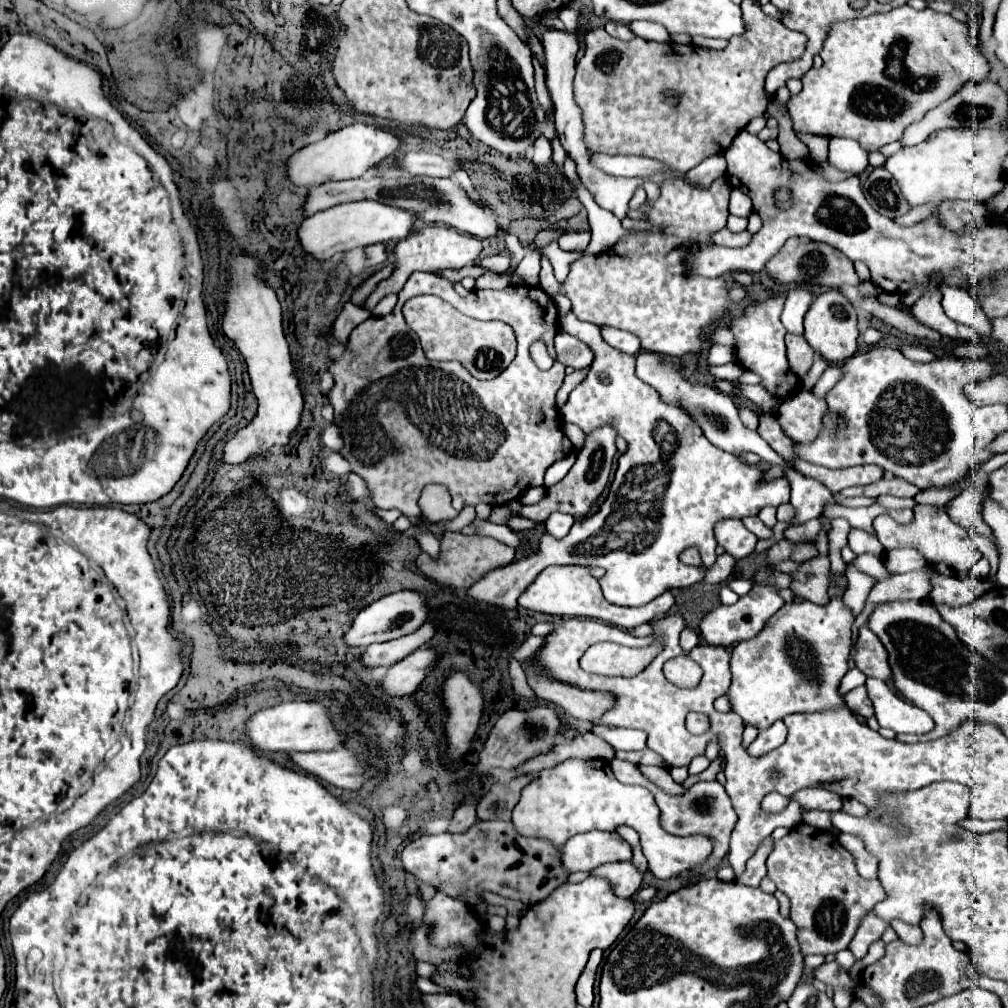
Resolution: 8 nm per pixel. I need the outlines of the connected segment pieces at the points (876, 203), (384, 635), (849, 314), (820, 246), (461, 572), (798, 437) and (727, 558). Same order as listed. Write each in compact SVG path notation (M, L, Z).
M874 168L870 178L872 178L872 190L864 190L864 196L876 212L888 218L896 218L910 210L906 198L902 196L898 184L894 182L892 174L886 168Z
M402 590L402 592L394 592L388 594L380 600L374 600L372 604L364 606L352 620L350 628L344 632L342 640L346 646L350 648L366 648L374 642L386 642L386 640L394 640L400 636L406 636L414 630L418 630L424 620L428 616L426 610L426 598L420 592L412 592L412 590Z
M828 290L816 296L810 310L804 316L804 338L806 342L818 352L826 362L840 364L846 358L854 356L856 352L856 338L858 338L858 322L856 310L848 298L844 298L838 290Z
M790 238L778 254L766 262L766 272L782 284L796 284L796 286L826 286L826 288L840 288L844 284L860 286L862 280L858 278L854 264L848 256L844 256L834 246L824 242L812 242L808 238Z
M446 532L442 538L440 558L432 560L428 554L420 554L416 558L416 566L432 582L436 582L444 588L464 590L464 588L470 588L482 576L486 576L490 570L510 564L512 558L514 558L514 550L490 536L478 536L478 534L466 536L462 532Z
M798 392L796 396L782 402L778 408L778 420L784 432L798 444L812 442L820 428L822 416L826 412L826 402L818 400L812 392Z
M722 554L718 556L718 560L708 566L704 570L704 582L710 582L710 584L718 584L718 582L724 582L732 572L734 572L734 566L736 566L736 560L730 556L730 554Z

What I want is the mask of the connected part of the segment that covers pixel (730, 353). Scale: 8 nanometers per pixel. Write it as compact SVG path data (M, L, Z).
M712 346L710 354L708 354L708 364L710 366L724 366L724 364L734 364L738 362L738 356L734 352L734 348L726 348L726 346Z

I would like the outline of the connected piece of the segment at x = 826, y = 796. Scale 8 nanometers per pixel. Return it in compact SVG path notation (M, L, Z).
M802 788L792 796L802 812L806 810L830 810L830 812L838 812L842 808L842 798L826 788Z

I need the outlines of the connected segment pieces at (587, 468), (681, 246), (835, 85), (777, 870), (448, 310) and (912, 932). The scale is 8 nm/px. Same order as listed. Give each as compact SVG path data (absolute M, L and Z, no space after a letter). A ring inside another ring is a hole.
M602 426L598 430L594 430L592 434L586 436L586 442L584 442L584 448L580 450L574 466L570 468L570 472L558 482L554 484L552 488L548 488L544 500L540 504L534 504L534 506L524 506L520 504L518 500L512 500L508 502L508 510L516 516L522 516L522 518L530 518L534 522L544 522L552 512L566 512L566 514L572 514L574 518L582 518L588 514L590 506L598 500L598 496L602 494L602 490L606 488L608 484L608 476L610 476L610 470L612 470L612 460L614 460L614 454L616 454L616 430L610 428L610 426Z
M716 178L710 186L702 188L690 184L686 180L666 180L660 186L660 196L652 202L644 202L642 210L646 214L646 222L652 224L650 230L632 230L622 236L612 248L600 254L584 254L582 258L570 264L570 272L566 278L566 296L572 302L572 312L576 318L592 322L596 326L608 324L622 330L632 332L640 338L640 344L648 352L664 354L664 356L682 356L694 354L702 356L702 348L708 336L716 326L726 324L734 318L734 306L728 296L732 280L726 276L720 278L704 278L686 266L686 258L692 246L712 246L712 234L726 228L729 217L728 205L730 184L726 178Z
M910 6L894 8L886 14L868 18L856 18L848 22L834 22L828 30L828 38L820 50L824 60L822 68L804 74L802 92L792 96L788 112L796 130L820 134L820 136L854 138L866 150L878 150L884 144L900 140L906 126L924 118L924 114L956 94L964 82L984 82L990 74L988 60L976 50L972 32L966 22L940 14L932 8L914 10Z
M804 822L774 844L766 864L768 876L792 902L790 918L798 928L798 942L804 956L828 956L848 948L862 916L886 898L878 880L864 880L856 872L852 854L840 846L836 836Z
M416 296L402 308L406 324L418 334L428 360L460 362L478 380L492 380L506 370L516 356L514 330L504 322L482 322L468 318L436 296Z
M892 920L892 928L896 928L896 934L906 944L920 944L922 942L922 930L918 926L910 926L900 920Z

